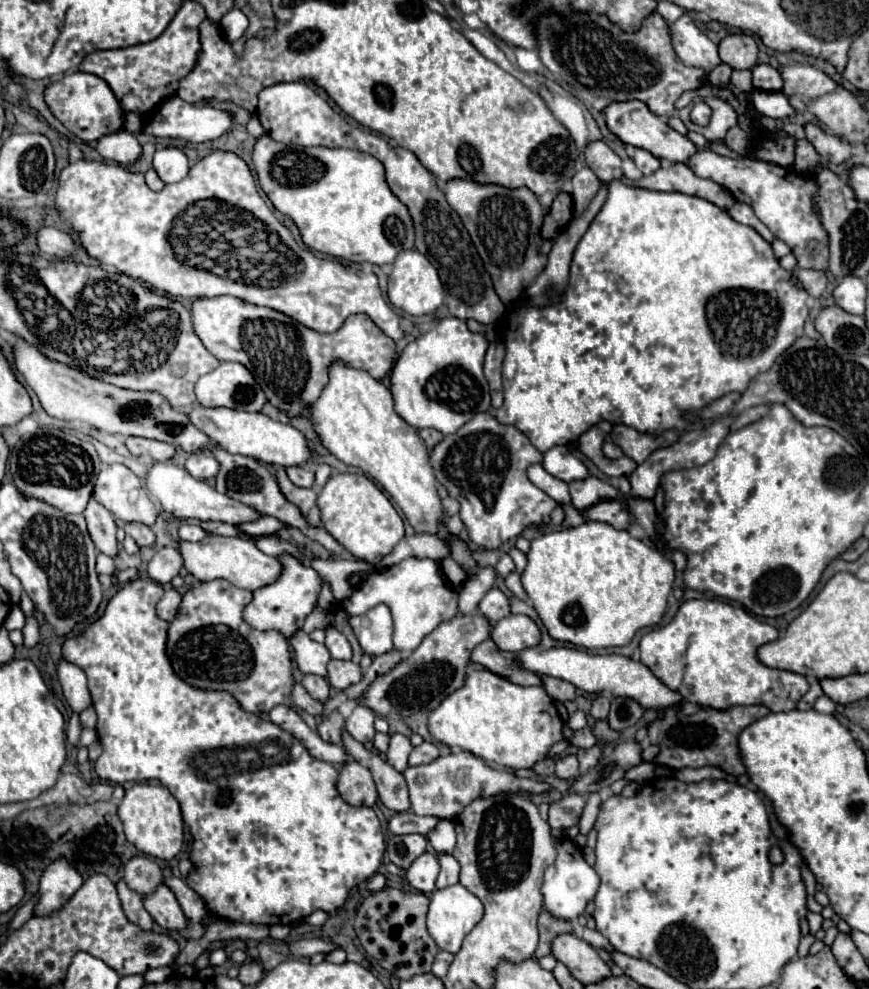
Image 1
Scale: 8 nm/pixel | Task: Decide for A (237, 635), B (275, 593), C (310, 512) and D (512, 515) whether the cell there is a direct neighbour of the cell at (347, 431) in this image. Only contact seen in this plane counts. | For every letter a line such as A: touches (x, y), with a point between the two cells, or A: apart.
A: apart
B: apart
C: apart
D: touches (432, 467)

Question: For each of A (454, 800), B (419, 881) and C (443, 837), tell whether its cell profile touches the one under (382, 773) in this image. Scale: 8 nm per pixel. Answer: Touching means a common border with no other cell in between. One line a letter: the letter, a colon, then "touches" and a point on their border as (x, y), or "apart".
A: touches (407, 791)
B: apart
C: apart

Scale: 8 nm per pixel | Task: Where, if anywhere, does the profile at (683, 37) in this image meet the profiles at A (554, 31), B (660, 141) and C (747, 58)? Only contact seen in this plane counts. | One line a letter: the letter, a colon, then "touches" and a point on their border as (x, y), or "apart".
A: touches (678, 57)
B: apart
C: touches (718, 54)

